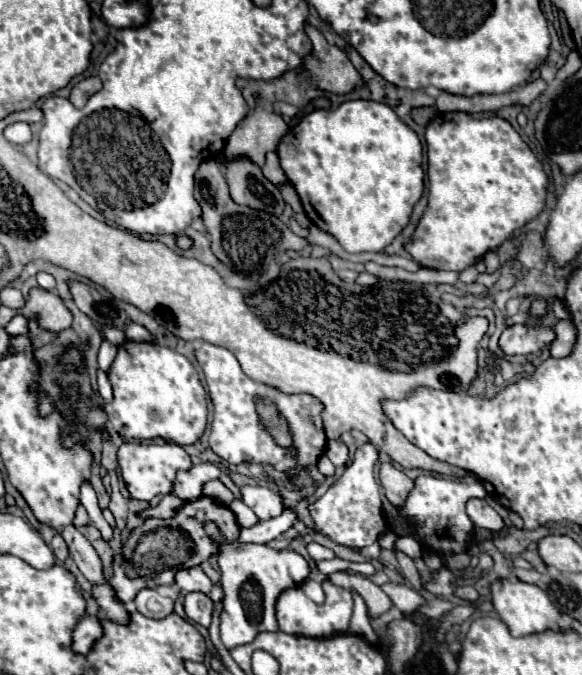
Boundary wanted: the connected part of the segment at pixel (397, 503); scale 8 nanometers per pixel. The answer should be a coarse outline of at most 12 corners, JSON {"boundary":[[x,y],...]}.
{"boundary":[[392,464],[380,466],[380,484],[394,508],[404,508],[414,482]]}

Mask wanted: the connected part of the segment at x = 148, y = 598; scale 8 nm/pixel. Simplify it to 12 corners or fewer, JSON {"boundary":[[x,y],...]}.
{"boundary":[[152,588],[140,590],[134,606],[154,620],[174,612],[174,600]]}

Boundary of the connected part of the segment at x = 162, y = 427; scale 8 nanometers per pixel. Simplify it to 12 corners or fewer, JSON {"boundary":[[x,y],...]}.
{"boundary":[[126,340],[104,406],[126,440],[194,444],[206,392],[194,366]]}

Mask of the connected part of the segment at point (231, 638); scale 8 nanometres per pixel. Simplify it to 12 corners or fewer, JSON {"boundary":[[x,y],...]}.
{"boundary":[[262,544],[220,546],[222,644],[278,632],[276,600],[308,562]]}

